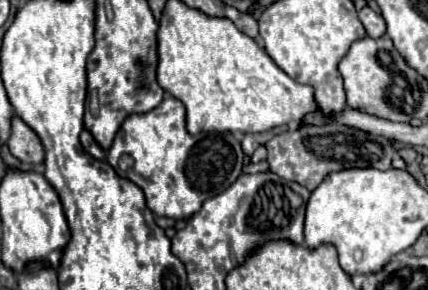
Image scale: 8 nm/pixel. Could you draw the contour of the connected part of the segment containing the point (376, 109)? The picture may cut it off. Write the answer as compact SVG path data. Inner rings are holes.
M365 36L365 38L353 42L351 48L349 48L349 52L343 56L343 60L339 64L339 72L341 72L343 84L345 84L347 106L355 108L355 110L361 110L365 114L373 114L373 116L391 120L391 122L403 122L401 110L397 110L397 108L393 108L391 104L385 102L385 94L387 94L389 84L393 82L393 74L391 74L391 70L387 70L381 64L381 60L379 60L381 50L387 50L393 56L395 48L393 48L393 42L391 42L389 36L381 36L381 38L369 38L369 36Z

